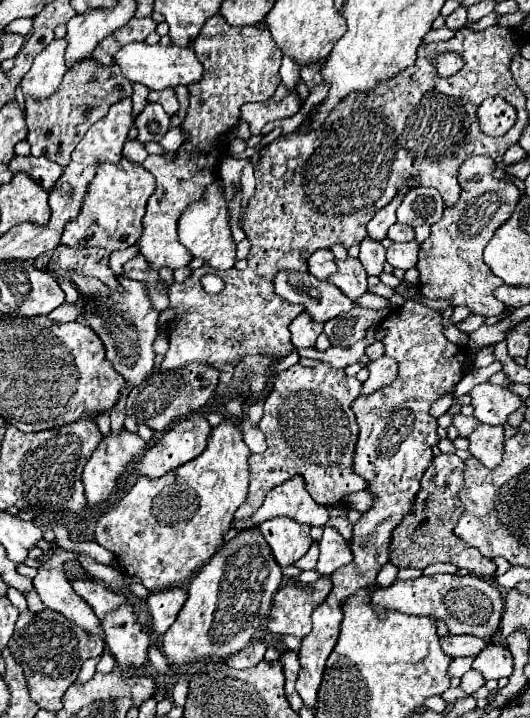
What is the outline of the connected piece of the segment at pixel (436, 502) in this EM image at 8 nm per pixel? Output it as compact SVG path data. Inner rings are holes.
M438 454L432 458L428 470L422 476L422 488L414 502L414 512L408 514L402 524L394 530L390 542L390 564L396 568L420 568L434 562L450 562L458 568L466 568L470 574L480 578L492 578L496 572L496 564L482 556L476 548L468 546L462 538L454 534L454 526L464 512L464 504L458 498L464 462L456 454Z

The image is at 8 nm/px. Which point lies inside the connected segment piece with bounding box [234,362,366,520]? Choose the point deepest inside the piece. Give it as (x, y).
(310, 428)

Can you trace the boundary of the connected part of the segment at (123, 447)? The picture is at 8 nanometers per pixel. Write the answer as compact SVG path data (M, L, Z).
M122 428L118 434L110 432L108 436L104 436L104 438L100 440L100 444L98 444L96 450L92 452L90 460L86 462L84 474L82 474L82 482L84 482L86 498L88 498L88 504L90 504L90 506L108 500L108 496L118 490L118 478L122 476L122 472L126 470L126 466L128 466L132 460L138 458L138 454L144 450L144 446L146 446L146 442L144 442L138 434L128 432L126 428Z

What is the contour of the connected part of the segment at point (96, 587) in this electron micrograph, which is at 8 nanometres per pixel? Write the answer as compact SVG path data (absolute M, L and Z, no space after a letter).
M70 580L70 586L84 602L88 602L88 606L92 606L94 614L100 620L104 620L104 614L108 614L108 610L114 610L116 606L126 602L122 594L116 594L114 590L94 580Z

